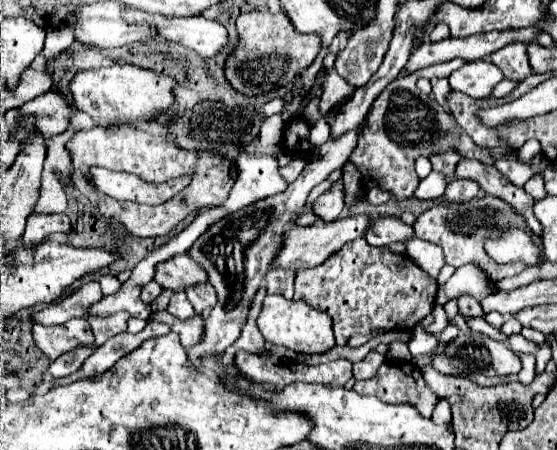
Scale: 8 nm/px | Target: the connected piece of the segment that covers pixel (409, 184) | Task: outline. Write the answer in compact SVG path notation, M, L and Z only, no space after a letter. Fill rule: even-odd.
M455 58L451 62L435 64L431 68L421 68L419 72L411 72L403 78L393 80L371 104L363 128L359 128L359 144L351 154L351 162L363 176L363 190L379 188L391 192L395 200L407 200L413 196L419 180L415 172L415 158L429 156L435 152L445 152L447 148L457 148L465 158L477 158L483 164L493 164L493 160L477 148L477 144L457 126L455 118L447 114L445 108L439 108L435 100L429 100L415 86L421 76L449 76L457 70L465 60Z

